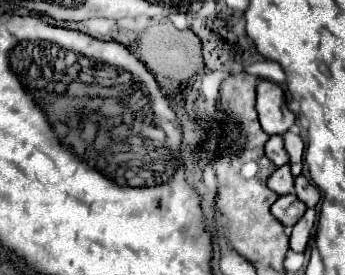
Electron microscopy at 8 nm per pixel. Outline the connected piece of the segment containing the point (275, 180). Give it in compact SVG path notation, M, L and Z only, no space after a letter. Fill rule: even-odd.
M290 164L280 166L270 178L268 178L268 188L272 188L276 194L290 194L294 192L294 176L290 174Z

